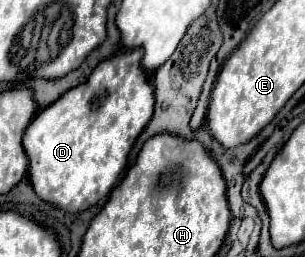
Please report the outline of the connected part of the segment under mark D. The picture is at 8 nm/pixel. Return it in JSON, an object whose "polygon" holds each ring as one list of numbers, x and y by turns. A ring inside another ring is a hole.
{"polygon":[[133,48,103,60,89,76,89,82,71,88,33,118,23,136,23,148,29,158,31,186,41,200,67,212,83,212,109,196,127,164,133,142,153,116,153,88,141,66,141,56,143,50]]}

